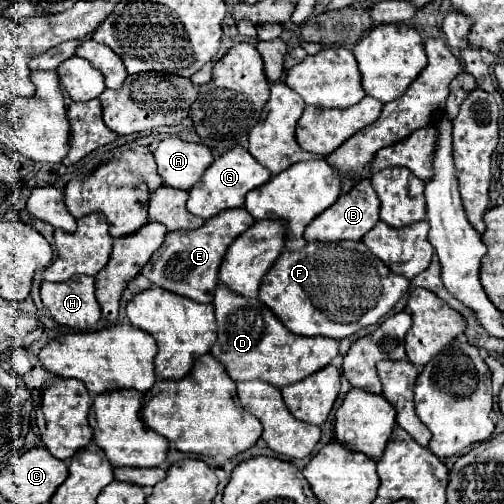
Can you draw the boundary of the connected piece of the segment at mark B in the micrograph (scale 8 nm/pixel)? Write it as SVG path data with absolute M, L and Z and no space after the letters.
M362 179L356 183L348 193L340 195L340 199L328 207L324 213L320 213L304 231L306 241L344 241L352 239L358 241L362 239L378 221L378 211L380 211L380 199L376 191L372 189L368 179Z

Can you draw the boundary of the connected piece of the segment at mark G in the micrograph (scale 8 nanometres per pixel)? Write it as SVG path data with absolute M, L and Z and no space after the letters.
M234 147L230 151L226 151L222 157L218 157L208 169L206 173L202 175L202 181L200 185L194 185L190 189L190 197L188 197L188 211L196 217L202 217L202 219L210 219L214 215L218 215L220 211L224 209L236 209L236 207L242 207L244 205L244 197L250 189L256 189L264 183L268 183L272 177L272 173L262 167L244 147Z

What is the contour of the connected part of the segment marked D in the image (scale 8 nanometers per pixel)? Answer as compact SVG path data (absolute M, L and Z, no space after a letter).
M218 285L214 297L214 313L218 323L218 339L210 353L224 363L228 375L238 381L260 379L274 387L284 387L302 381L304 377L324 369L338 355L340 341L330 337L300 337L290 333L272 311L256 297L248 299Z

